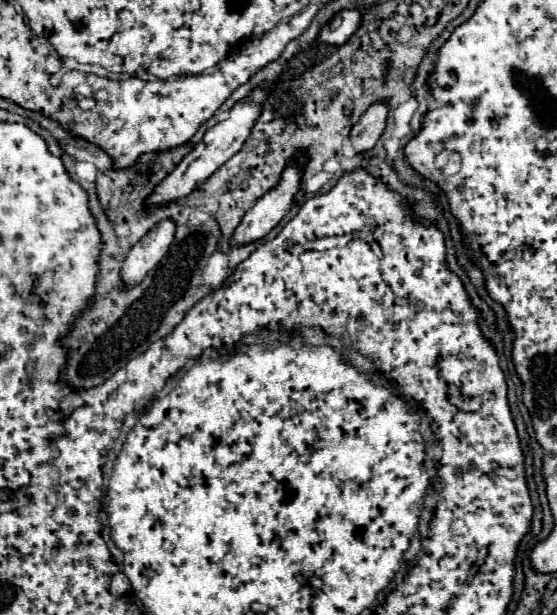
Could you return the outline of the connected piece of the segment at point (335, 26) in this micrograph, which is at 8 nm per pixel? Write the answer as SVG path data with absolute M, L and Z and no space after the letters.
M344 9L336 13L336 17L326 27L322 27L318 43L342 45L344 41L348 41L348 37L356 31L358 25L360 25L360 13L356 13L354 9Z

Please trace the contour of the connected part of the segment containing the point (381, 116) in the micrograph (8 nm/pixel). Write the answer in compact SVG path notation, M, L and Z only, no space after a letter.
M376 103L352 127L350 141L352 141L352 147L356 153L370 151L378 143L378 139L384 131L384 125L386 125L386 115L388 115L388 107L384 103Z

